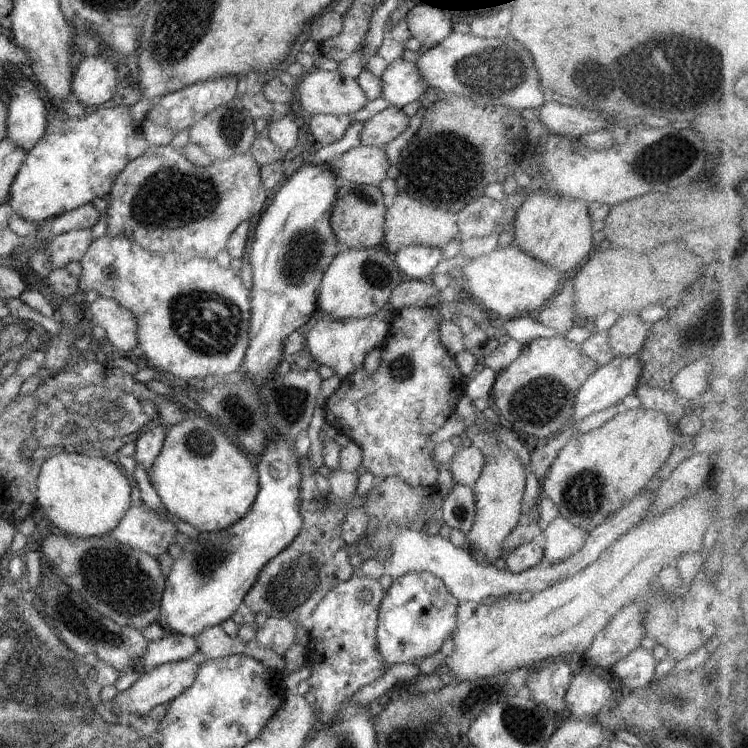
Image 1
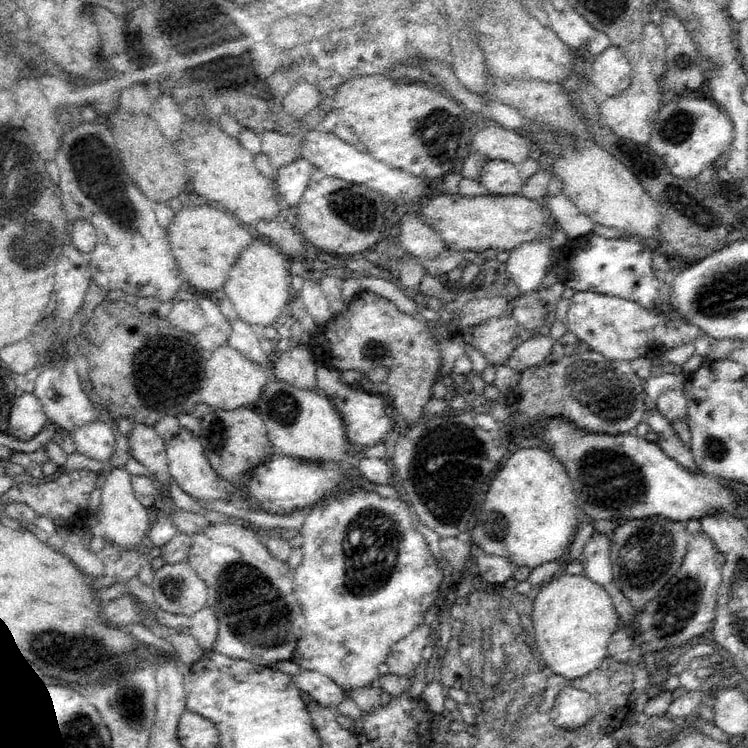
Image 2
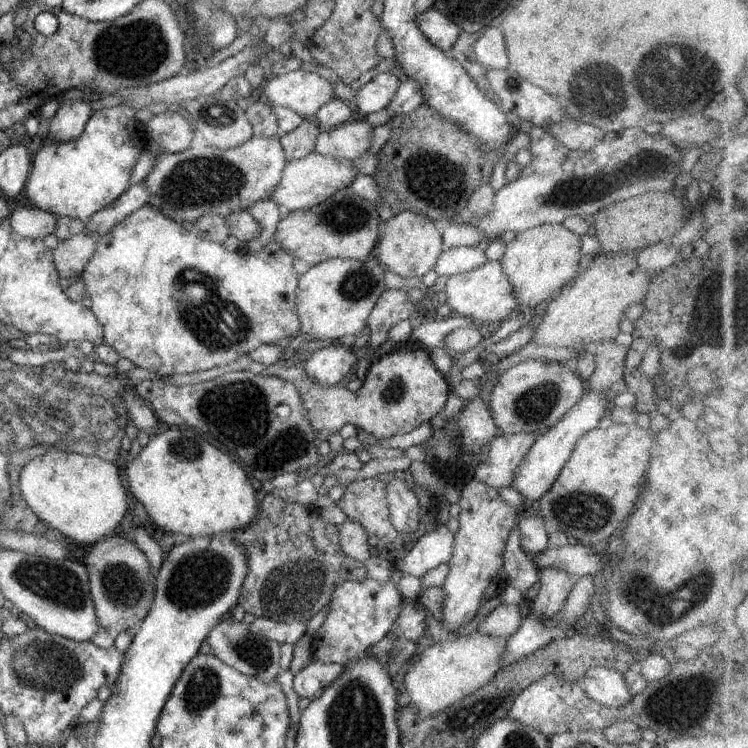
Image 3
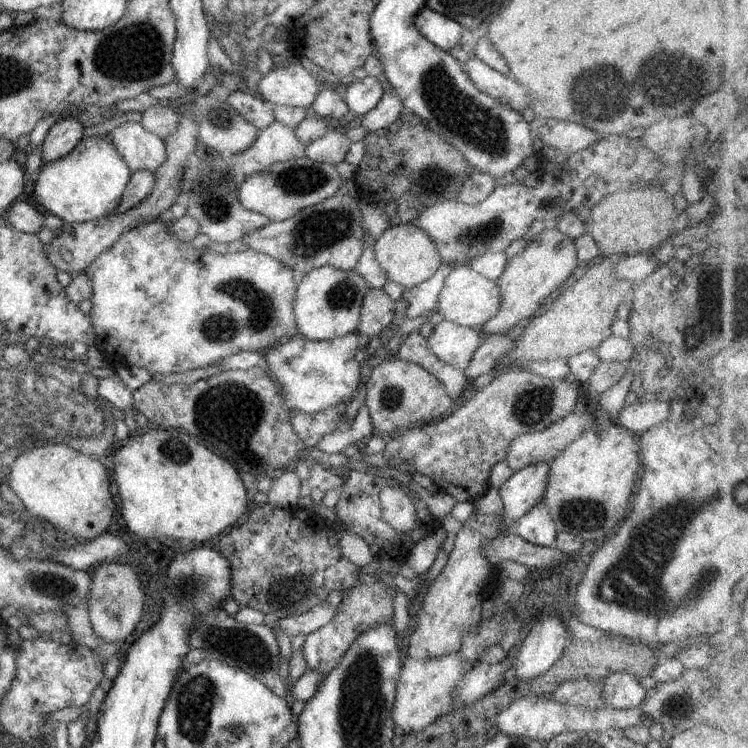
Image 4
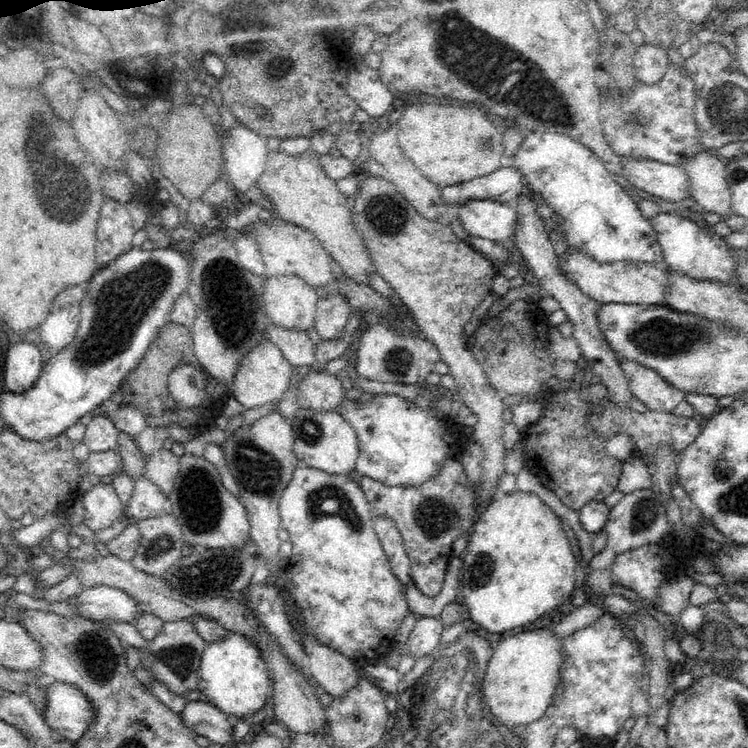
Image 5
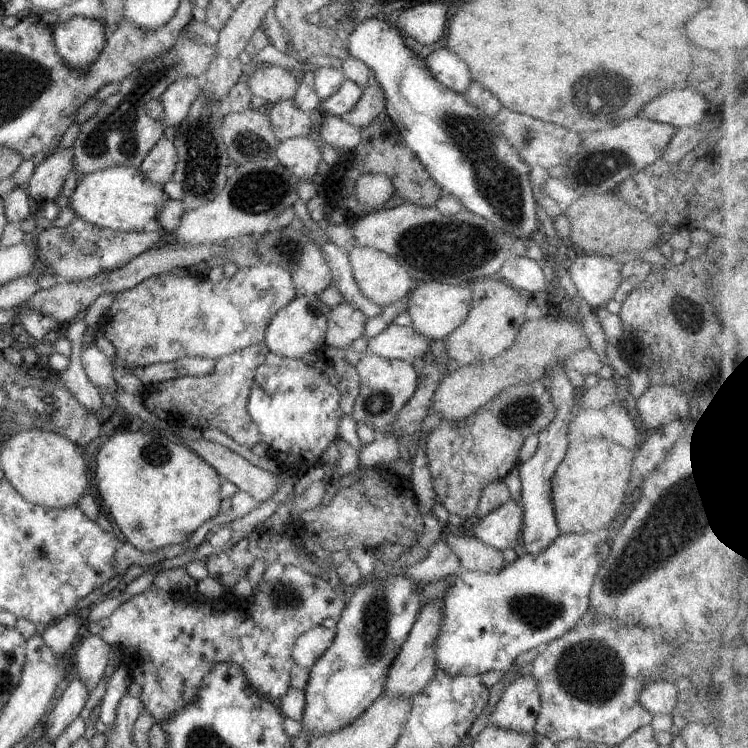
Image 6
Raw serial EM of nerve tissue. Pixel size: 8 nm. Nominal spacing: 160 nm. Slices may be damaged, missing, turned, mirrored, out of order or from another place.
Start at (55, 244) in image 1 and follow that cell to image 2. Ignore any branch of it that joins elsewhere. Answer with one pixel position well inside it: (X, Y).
(316, 683)

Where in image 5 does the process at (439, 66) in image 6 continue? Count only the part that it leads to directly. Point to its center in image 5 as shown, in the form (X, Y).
(61, 325)

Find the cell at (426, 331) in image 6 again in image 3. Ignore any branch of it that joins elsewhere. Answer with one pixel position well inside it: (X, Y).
(484, 296)

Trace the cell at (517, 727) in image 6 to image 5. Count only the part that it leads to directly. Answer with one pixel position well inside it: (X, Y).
(670, 182)

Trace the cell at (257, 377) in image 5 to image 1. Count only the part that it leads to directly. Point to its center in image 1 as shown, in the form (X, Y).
(408, 222)

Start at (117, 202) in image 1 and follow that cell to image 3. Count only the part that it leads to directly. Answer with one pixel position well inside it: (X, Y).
(211, 181)

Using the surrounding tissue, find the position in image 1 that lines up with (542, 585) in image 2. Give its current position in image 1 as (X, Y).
(123, 474)

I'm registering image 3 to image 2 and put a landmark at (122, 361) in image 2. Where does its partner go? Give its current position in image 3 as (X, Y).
(459, 136)

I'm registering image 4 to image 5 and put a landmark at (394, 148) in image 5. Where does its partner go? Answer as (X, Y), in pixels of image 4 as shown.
(595, 427)

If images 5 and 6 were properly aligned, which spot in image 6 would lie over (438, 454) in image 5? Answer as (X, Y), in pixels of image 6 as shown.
(285, 426)

